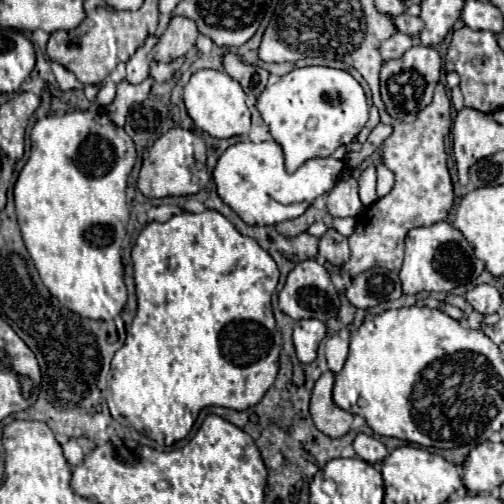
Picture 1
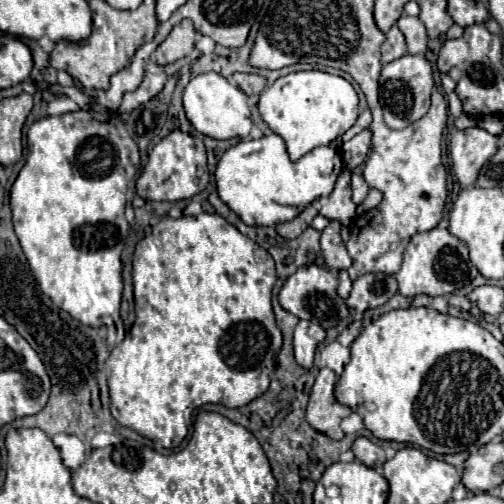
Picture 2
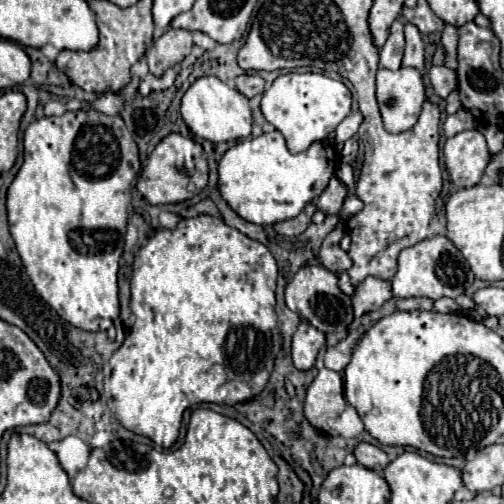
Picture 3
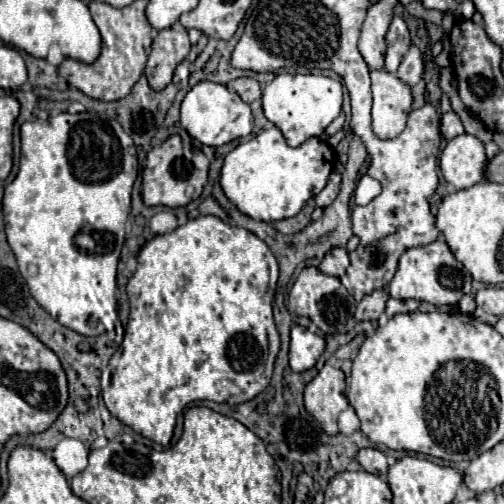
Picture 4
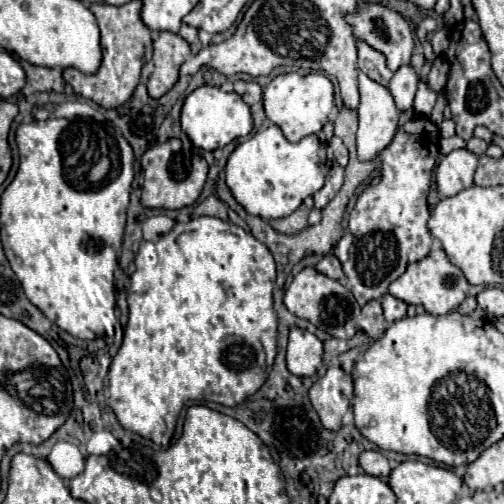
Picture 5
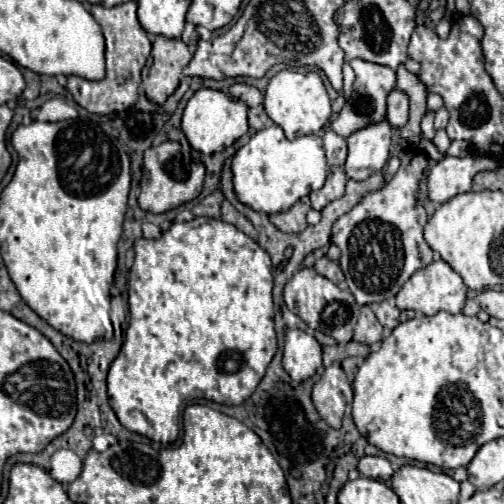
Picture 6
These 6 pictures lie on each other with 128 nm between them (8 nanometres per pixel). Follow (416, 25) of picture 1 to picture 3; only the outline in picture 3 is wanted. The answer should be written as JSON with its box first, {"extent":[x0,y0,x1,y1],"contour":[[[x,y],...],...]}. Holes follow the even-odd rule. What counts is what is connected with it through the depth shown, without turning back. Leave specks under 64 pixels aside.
{"extent":[402,24,424,68],"contour":[[[404,24],[404,32],[406,32],[406,50],[404,50],[404,58],[402,58],[402,66],[410,66],[410,68],[424,68],[424,42],[420,38],[420,32],[416,26],[412,24]]]}

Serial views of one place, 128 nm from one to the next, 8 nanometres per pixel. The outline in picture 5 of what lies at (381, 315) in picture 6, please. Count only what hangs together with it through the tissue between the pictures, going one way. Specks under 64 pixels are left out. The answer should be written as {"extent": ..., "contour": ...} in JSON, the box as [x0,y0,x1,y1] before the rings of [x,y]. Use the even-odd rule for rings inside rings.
{"extent":[382,294,408,324],"contour":[[[386,294],[386,296],[382,298],[384,318],[386,318],[390,324],[396,322],[396,320],[400,320],[400,318],[404,318],[404,316],[406,316],[406,308],[408,308],[406,302],[402,302],[402,300],[398,300],[398,298],[390,296],[390,294]]]}

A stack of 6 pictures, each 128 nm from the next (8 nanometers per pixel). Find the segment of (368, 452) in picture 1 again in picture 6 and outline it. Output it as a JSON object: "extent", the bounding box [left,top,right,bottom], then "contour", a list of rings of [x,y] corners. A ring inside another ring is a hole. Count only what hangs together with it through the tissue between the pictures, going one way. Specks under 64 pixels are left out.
{"extent":[358,456,394,484],"contour":[[[364,456],[360,462],[358,462],[358,472],[366,478],[372,478],[372,480],[380,480],[384,484],[390,482],[394,470],[390,466],[390,462],[382,456]]]}

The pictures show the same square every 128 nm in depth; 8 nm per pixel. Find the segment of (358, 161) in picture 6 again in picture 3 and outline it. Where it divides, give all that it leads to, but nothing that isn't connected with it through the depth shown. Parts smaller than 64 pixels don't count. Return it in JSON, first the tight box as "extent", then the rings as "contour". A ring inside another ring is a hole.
{"extent":[376,68,426,134],"contour":[[[380,68],[376,74],[376,98],[388,132],[400,134],[412,128],[426,100],[420,70]]]}

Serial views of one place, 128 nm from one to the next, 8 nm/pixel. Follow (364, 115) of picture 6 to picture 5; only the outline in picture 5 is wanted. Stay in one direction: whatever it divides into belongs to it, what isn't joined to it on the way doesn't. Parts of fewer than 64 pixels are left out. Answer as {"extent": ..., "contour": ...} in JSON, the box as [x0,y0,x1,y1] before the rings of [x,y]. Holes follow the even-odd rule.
{"extent":[356,42,394,86],"contour":[[[358,42],[356,46],[358,46],[358,70],[364,72],[368,78],[376,80],[378,84],[386,86],[394,76],[394,72],[386,66],[386,58],[364,42]]]}

